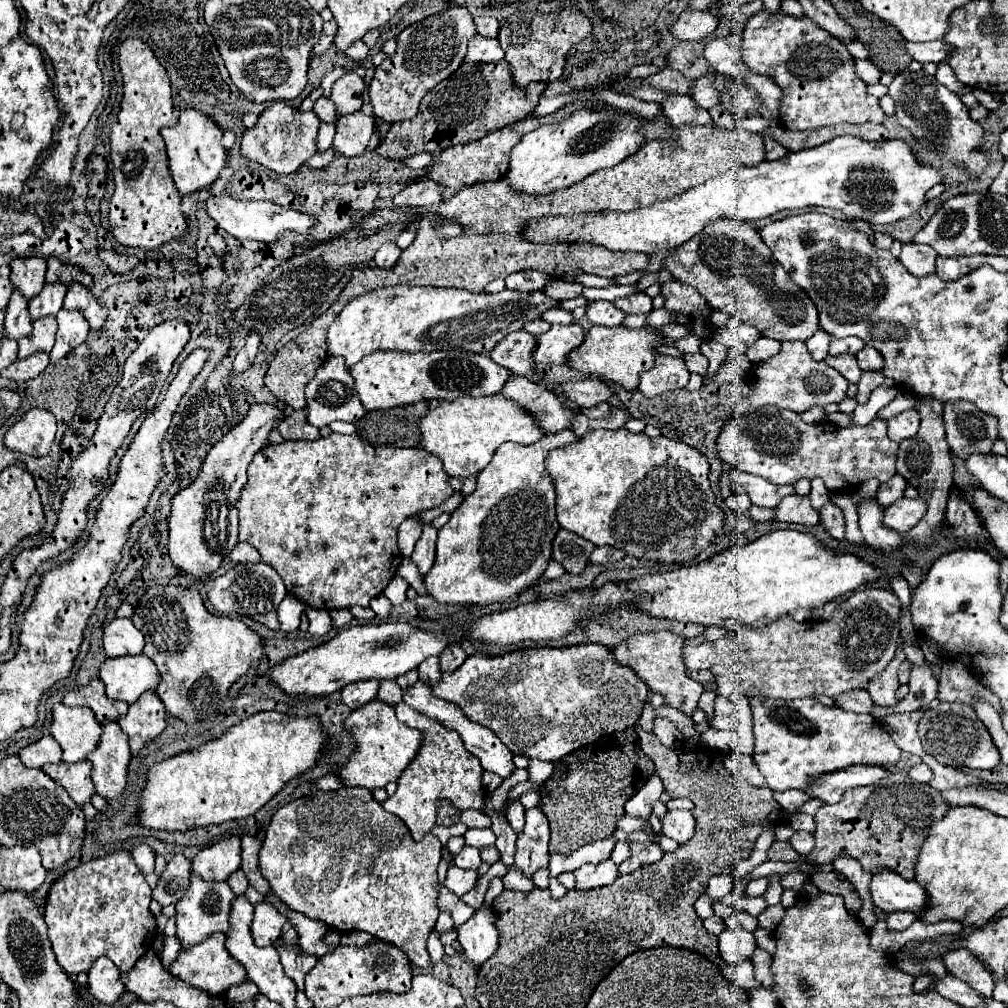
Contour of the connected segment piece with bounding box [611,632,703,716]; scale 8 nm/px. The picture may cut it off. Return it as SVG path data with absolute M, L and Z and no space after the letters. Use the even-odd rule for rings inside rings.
M657 632L657 634L633 634L627 640L619 642L613 650L613 658L617 664L631 668L651 692L657 692L665 698L667 706L681 710L683 714L691 716L697 710L697 702L703 694L703 684L689 678L685 664L681 662L683 652L683 638L671 632Z

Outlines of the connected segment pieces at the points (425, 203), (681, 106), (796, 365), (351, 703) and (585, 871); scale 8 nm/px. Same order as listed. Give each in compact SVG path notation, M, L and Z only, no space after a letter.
M425 178L415 184L409 184L399 194L393 196L393 204L397 208L435 208L441 204L441 184L433 184L433 180Z
M671 92L661 102L661 112L673 124L713 124L707 110L699 108L691 96Z
M783 342L781 352L759 366L753 368L755 376L755 390L751 396L745 396L745 402L751 408L763 408L763 406L779 406L789 408L793 412L805 412L813 406L825 406L825 404L839 404L845 398L849 382L831 366L825 362L815 362L809 358L809 350L803 342Z
M363 680L363 682L353 682L353 684L347 684L343 690L341 690L341 702L355 710L367 702L371 702L375 696L377 696L377 688L379 688L379 682L377 680Z
M605 860L601 864L583 864L573 874L575 874L577 890L593 890L593 888L609 886L619 876L617 864L613 860Z

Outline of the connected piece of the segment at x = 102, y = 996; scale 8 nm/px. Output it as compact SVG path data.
M105 956L93 962L87 976L89 976L89 992L103 1004L109 1004L109 1006L115 1004L125 992L125 986L121 984L121 972Z

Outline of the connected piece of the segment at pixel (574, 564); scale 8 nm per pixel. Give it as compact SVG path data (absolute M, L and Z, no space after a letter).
M561 528L555 536L555 540L553 540L551 556L553 556L553 560L563 564L565 572L579 574L585 568L593 548L595 546L589 540L583 540L575 532L569 532L569 530Z

